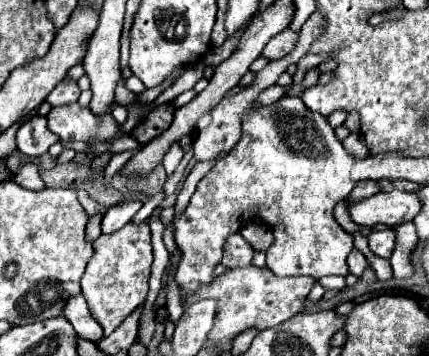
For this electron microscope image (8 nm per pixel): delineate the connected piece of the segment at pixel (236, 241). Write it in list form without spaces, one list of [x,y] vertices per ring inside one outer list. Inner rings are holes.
[[[239,232],[231,234],[225,240],[223,246],[223,260],[221,264],[225,264],[227,268],[237,268],[237,266],[247,266],[251,264],[253,258],[253,248],[247,244],[247,240],[243,240],[243,236],[239,236]]]

